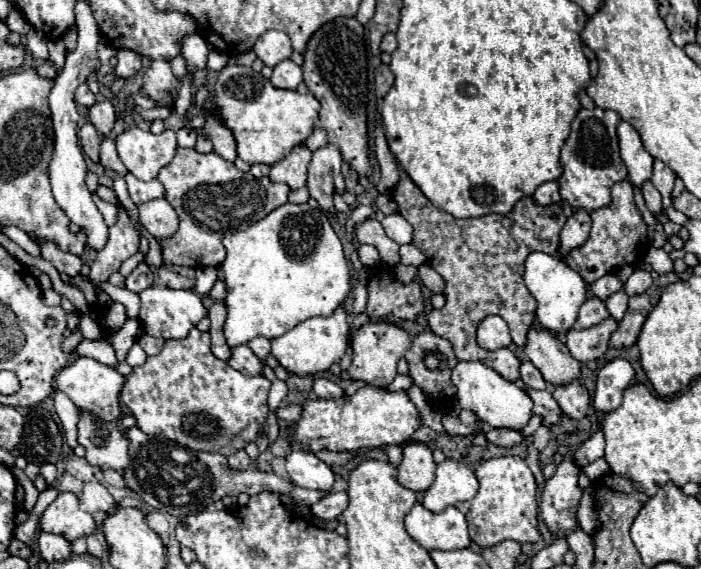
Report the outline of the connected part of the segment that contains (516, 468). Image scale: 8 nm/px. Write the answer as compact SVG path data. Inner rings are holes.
M502 456L492 458L480 464L476 470L476 478L480 482L478 494L470 502L458 504L458 510L468 518L470 538L480 548L490 548L504 540L516 542L538 542L542 540L540 522L538 522L538 486L534 482L534 474L526 466L520 456Z

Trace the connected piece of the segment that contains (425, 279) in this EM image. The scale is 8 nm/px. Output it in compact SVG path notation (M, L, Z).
M422 264L422 266L420 266L418 276L420 276L422 284L424 284L426 288L430 288L434 294L442 294L442 292L444 292L444 278L442 278L434 268L430 268L428 264Z

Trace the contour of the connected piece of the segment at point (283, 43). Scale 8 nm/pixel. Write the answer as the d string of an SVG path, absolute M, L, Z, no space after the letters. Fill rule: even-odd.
M268 30L266 34L262 34L258 38L258 42L254 44L254 52L256 56L270 68L274 68L278 62L290 58L292 54L292 44L288 34L280 32L280 30Z

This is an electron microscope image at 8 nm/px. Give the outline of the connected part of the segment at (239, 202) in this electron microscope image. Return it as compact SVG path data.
M178 148L174 160L160 170L158 180L166 190L164 198L178 212L180 218L176 234L166 240L158 240L162 260L166 264L190 268L222 264L226 256L222 238L228 232L244 230L268 216L274 208L286 202L286 196L290 192L286 184L272 184L268 178L260 178L258 184L250 172L238 172L238 168L232 162L226 162L214 152L198 154L196 150L188 148Z

